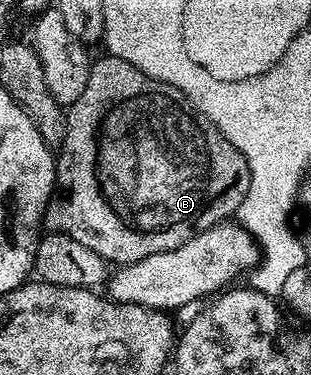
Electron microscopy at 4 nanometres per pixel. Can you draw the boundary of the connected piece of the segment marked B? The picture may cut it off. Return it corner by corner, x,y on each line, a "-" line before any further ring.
107,53
101,55
101,59
97,63
95,60
88,68
88,80
82,97
78,97
78,101
74,101
71,107
67,108
64,120
66,137
56,155
56,186
59,193
53,194
48,201
44,223
52,226
49,228
53,232
70,236
74,241
86,245
86,249
94,249
94,253
101,255
109,264
127,265
142,261
142,257
150,257
154,253
178,249
198,233
231,220
239,212
242,201
250,189
250,169
246,165
246,157
242,157
242,153
234,149
230,141
226,141
224,134
181,91
146,77
146,73
142,73
122,57

